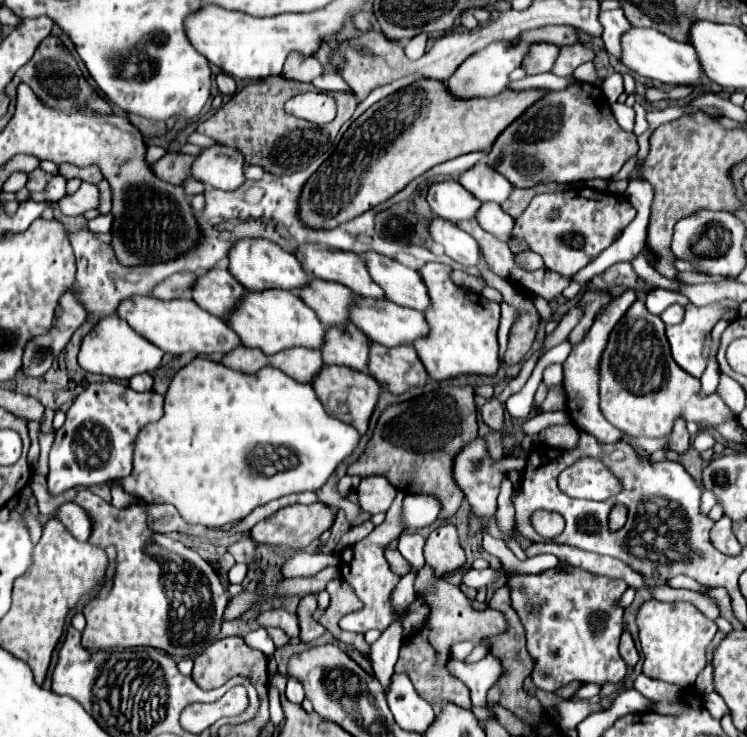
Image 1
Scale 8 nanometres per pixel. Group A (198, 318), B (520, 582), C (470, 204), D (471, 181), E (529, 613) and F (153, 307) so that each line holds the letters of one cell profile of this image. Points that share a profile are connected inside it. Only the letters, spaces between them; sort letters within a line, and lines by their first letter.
A F
B E
C
D

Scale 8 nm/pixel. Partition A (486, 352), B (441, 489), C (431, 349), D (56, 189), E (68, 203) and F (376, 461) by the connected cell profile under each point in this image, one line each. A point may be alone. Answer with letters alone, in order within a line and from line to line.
A C
B F
D
E

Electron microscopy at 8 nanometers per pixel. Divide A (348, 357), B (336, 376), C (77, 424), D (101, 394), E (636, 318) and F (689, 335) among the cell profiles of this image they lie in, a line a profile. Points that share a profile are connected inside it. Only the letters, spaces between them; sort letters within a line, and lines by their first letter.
A
B
C D
E
F

